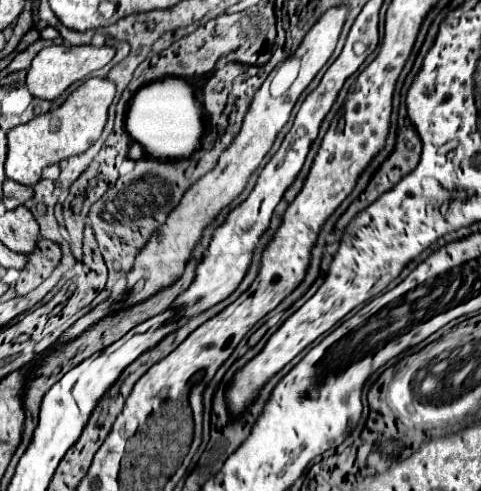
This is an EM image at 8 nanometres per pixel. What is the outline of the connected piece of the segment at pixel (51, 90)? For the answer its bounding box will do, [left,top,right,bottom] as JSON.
[26,45,114,99]

